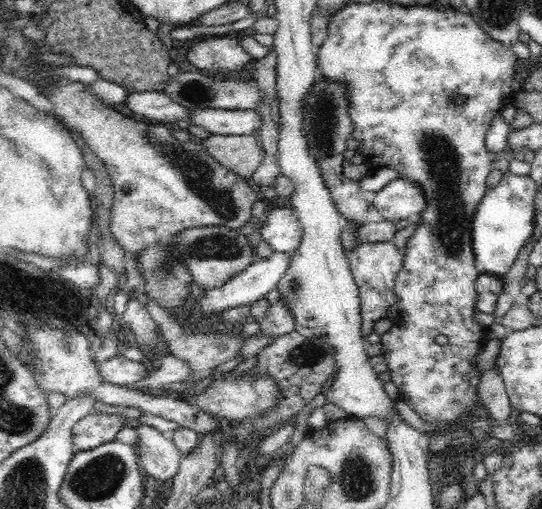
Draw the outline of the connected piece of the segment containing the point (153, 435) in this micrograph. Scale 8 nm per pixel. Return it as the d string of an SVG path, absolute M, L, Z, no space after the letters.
M141 423L135 429L138 433L136 447L140 451L140 465L145 475L160 483L173 479L183 455L172 437Z

